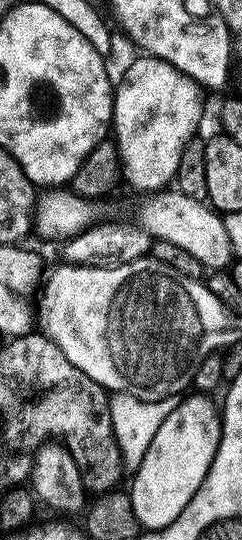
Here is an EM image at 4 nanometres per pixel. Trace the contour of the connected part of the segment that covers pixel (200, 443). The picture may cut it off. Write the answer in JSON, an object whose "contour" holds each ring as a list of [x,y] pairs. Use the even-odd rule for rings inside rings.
{"contour":[[[182,396],[179,407],[163,419],[159,431],[155,431],[155,439],[151,439],[151,447],[147,447],[147,455],[143,455],[143,463],[132,474],[134,502],[161,501],[163,508],[176,510],[179,503],[190,501],[199,491],[221,442],[223,413],[218,402],[216,405],[209,398],[212,396],[189,396]]]}

